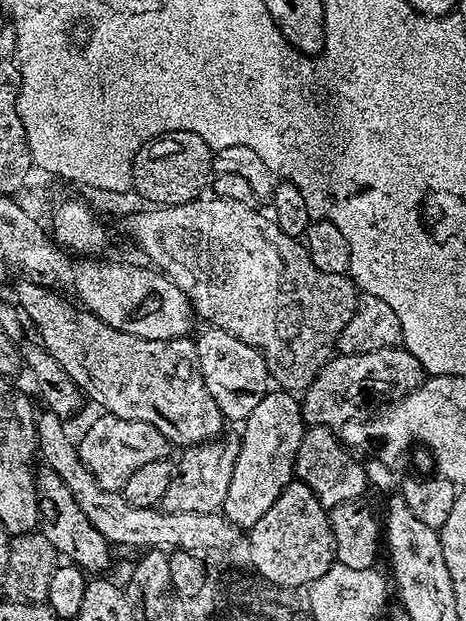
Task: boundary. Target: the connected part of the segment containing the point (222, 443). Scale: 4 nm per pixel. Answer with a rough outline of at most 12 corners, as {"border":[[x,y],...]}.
{"border":[[231,430],[183,449],[165,512],[217,512],[241,437]]}

